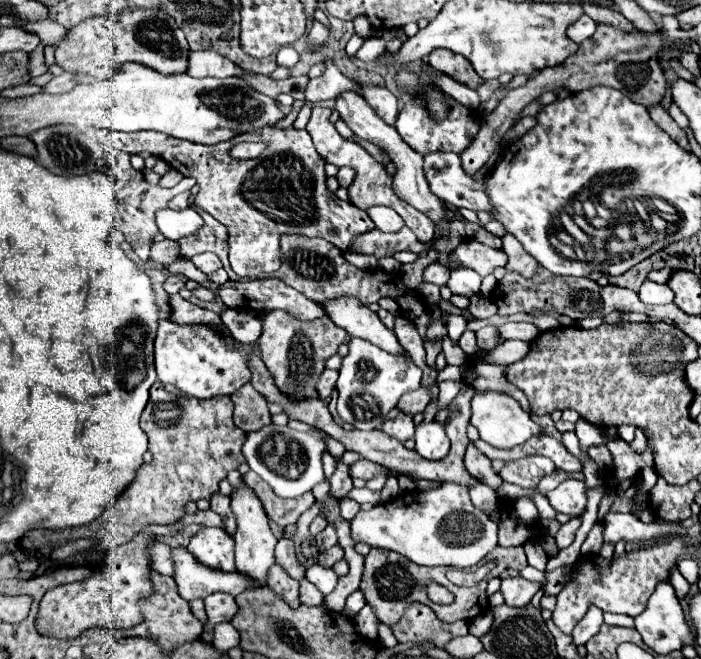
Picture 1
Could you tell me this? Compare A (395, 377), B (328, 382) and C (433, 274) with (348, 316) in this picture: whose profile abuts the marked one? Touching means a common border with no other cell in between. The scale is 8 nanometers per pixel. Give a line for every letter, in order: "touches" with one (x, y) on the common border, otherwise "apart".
A: touches (376, 346)
B: apart
C: apart

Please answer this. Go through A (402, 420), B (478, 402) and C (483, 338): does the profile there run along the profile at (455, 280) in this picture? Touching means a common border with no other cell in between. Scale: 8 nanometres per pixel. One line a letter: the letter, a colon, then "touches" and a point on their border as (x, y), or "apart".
A: apart
B: apart
C: apart

